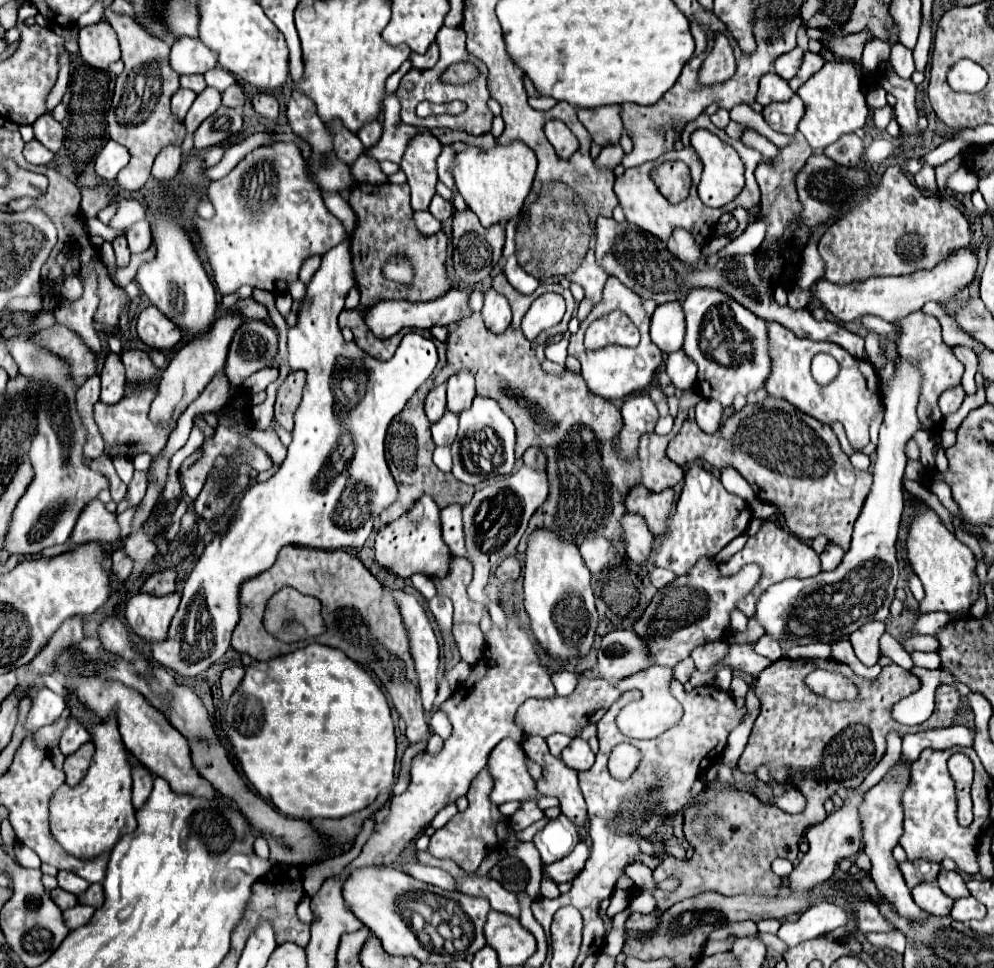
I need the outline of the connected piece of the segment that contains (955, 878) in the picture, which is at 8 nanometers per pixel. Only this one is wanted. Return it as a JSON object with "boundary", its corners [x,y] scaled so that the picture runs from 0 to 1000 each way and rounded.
{"boundary":[[[948,896],[946,902],[944,902],[944,914],[946,914],[946,918],[948,918],[954,927],[958,927],[958,929],[974,927],[974,925],[976,925],[974,918],[972,918],[972,912],[970,912],[970,908],[966,906],[964,900],[954,900],[954,898]]]}

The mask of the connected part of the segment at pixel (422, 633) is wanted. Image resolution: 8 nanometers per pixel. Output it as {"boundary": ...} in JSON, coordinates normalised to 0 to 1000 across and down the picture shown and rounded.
{"boundary":[[[394,611],[394,613],[402,625],[406,644],[410,648],[412,675],[416,679],[419,695],[423,701],[423,718],[425,718],[427,735],[433,737],[437,730],[439,714],[441,714],[439,697],[441,697],[441,687],[443,687],[443,668],[435,652],[435,646],[425,625],[421,623],[421,619],[406,611]]]}

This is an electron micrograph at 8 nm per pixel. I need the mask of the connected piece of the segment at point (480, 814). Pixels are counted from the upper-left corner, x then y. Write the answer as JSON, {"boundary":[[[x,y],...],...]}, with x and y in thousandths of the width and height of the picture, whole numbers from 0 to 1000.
{"boundary":[[[491,792],[485,794],[479,805],[475,807],[469,823],[473,827],[471,836],[465,838],[465,840],[459,840],[455,848],[451,848],[445,856],[441,856],[435,865],[433,865],[433,883],[437,885],[445,885],[445,887],[455,887],[459,889],[469,902],[477,902],[483,892],[487,889],[487,885],[491,885],[493,881],[501,879],[503,877],[503,869],[499,865],[499,856],[501,852],[511,846],[503,840],[501,832],[493,827],[493,819],[495,819],[495,813],[497,813],[497,805],[493,803],[493,796]]]}

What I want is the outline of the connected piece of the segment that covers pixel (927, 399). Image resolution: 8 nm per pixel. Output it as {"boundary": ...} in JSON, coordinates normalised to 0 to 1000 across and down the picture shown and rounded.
{"boundary":[[[924,321],[920,325],[913,325],[911,330],[905,330],[901,336],[905,336],[905,340],[907,340],[905,350],[901,350],[903,367],[915,371],[930,385],[928,408],[926,408],[926,416],[924,416],[924,433],[928,437],[928,443],[932,447],[936,447],[938,451],[942,451],[942,447],[946,445],[946,439],[948,439],[948,427],[944,423],[944,410],[948,408],[948,404],[962,400],[966,396],[968,385],[970,385],[970,377],[960,369],[958,358],[954,358],[948,352],[948,340],[946,340],[946,334],[942,327],[934,327],[928,321]]]}

